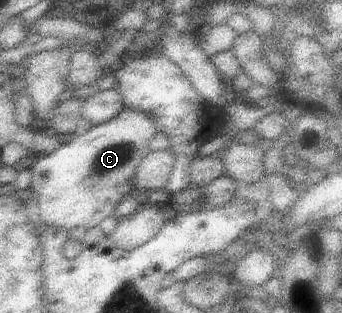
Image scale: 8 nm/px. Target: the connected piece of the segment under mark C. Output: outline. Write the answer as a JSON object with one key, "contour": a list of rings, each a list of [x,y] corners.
{"contour":[[[122,108],[112,120],[92,126],[78,136],[74,135],[50,154],[35,156],[28,168],[31,176],[29,189],[36,198],[42,224],[48,228],[62,228],[64,236],[74,228],[80,227],[87,231],[98,227],[104,218],[113,214],[122,199],[135,193],[132,183],[134,173],[142,158],[151,151],[148,144],[156,132],[158,126],[150,114],[144,114],[136,108]]]}

